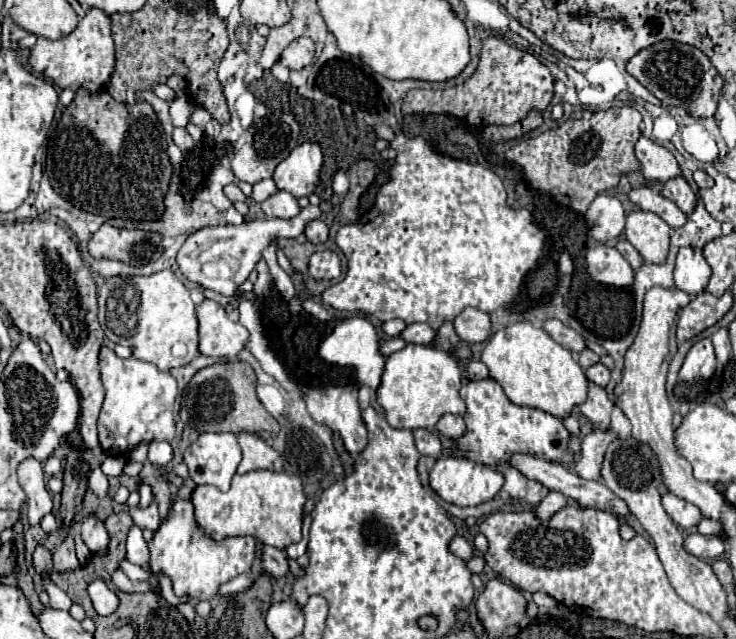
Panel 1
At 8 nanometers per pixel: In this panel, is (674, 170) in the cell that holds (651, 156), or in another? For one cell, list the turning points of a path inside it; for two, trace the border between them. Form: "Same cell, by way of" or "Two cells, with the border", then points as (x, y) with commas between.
Same cell, by way of (662, 161)

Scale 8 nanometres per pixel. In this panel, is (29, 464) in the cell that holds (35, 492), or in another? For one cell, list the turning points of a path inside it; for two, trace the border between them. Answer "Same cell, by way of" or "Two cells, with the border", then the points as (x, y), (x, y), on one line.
Same cell, by way of (35, 478)

